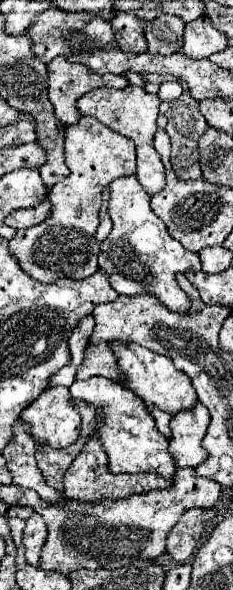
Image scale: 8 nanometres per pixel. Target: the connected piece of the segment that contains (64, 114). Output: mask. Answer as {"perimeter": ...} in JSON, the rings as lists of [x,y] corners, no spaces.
{"perimeter":[[[55,57],[47,65],[49,73],[49,101],[63,125],[75,125],[81,119],[77,99],[97,87],[125,89],[129,79],[125,75],[95,75],[85,65],[69,63],[65,57]]]}

